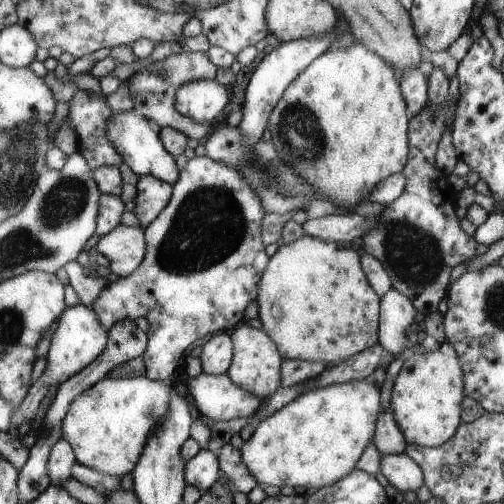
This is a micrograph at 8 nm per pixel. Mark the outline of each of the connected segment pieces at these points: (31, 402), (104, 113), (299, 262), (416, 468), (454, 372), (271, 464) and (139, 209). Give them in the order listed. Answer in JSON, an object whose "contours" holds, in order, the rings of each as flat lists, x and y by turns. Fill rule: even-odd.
{"contours":[[[77,304,68,307,68,310,64,310,64,314,60,316,58,328,52,335,52,343,46,355,46,368,36,382,32,383,30,392,24,398,24,402,20,404,20,410,17,410,16,416,11,420,14,430,20,428,22,422,33,420,40,407,40,401,45,397,50,386,58,387,68,378,79,373,80,370,86,369,91,362,94,362,104,352,107,344,108,332,99,322,95,311,83,304]],[[91,90,76,91,72,98,69,100,70,110,68,112,68,120,76,132,78,138,78,150,80,154,87,158,91,165,91,169,97,169,101,166,117,166,119,167,124,160,122,156,116,152,116,148,110,144,110,140,106,138,106,120,110,118,112,110,106,102,104,94,97,94]],[[306,235,279,246,260,278,257,303,257,323,267,331,286,359,324,362,330,366,342,358,354,357,354,354,372,348,379,342,382,297,368,282,362,258,351,245,326,242]],[[381,454,380,472,403,495,424,486,423,470,415,459,406,454]],[[448,341,442,342,438,350,428,352,417,349,404,357,403,367,393,387,388,389,389,406,403,430,407,444,421,447,437,447,451,440,462,425,462,369,459,354]],[[372,378,310,389,259,422,250,440,244,442,240,449,244,465,256,478,258,485,263,487,304,486,320,490,326,486,334,486,340,478,348,476,354,470,360,454,364,452,364,446,370,444,370,440,375,437,374,430,379,421,380,404,380,386,376,386]],[[150,175,139,177,136,186,134,215,139,221,138,226,145,229,167,208,174,186]]]}

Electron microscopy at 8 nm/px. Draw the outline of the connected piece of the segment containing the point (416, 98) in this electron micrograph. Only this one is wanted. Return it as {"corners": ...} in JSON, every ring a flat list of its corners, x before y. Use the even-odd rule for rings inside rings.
{"corners":[[410,66,402,73,404,102,408,105,409,118,416,118,422,110,427,108,427,78,420,71,419,66]]}

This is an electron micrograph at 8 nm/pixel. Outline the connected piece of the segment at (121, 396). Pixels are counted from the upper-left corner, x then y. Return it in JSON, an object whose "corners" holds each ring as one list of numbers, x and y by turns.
{"corners":[[146,376,104,377,70,404,62,420,62,439,70,444,78,463,122,478,136,468,148,438,166,420,171,398,172,388,164,381,148,380]]}

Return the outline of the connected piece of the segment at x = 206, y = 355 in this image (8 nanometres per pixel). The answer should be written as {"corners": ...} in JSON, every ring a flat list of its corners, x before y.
{"corners":[[230,333,214,334,203,343,200,360,203,372,211,375,226,373,234,360,234,343]]}

